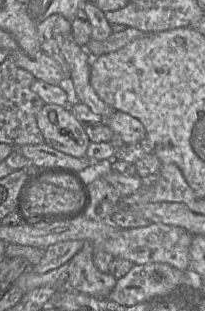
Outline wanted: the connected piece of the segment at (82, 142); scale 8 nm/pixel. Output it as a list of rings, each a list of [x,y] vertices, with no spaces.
[[[45,104],[37,114],[37,125],[45,143],[68,155],[86,156],[90,139],[70,110],[56,104]]]

